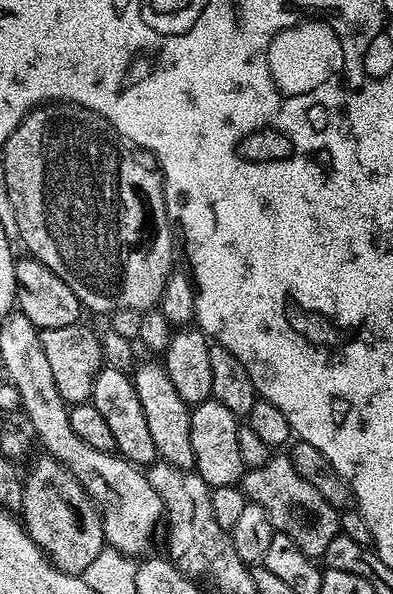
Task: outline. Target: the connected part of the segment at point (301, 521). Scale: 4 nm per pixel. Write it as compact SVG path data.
M271 454L266 463L249 468L240 480L240 486L249 502L260 505L260 509L268 513L268 521L272 521L275 532L292 537L306 555L321 557L332 537L340 533L340 512L328 505L328 501L324 501L324 497L320 497L320 493L316 493L316 489L292 469L289 454Z

